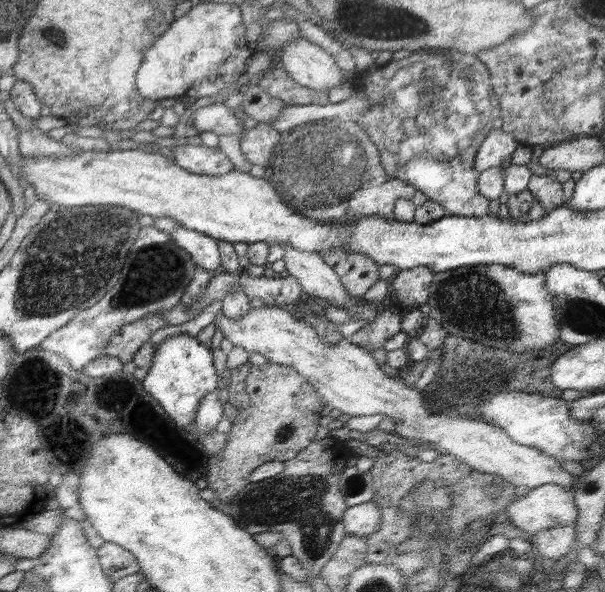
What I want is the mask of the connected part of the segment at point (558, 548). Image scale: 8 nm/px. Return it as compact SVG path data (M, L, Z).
M577 524L531 534L529 542L545 557L557 561L572 548Z

